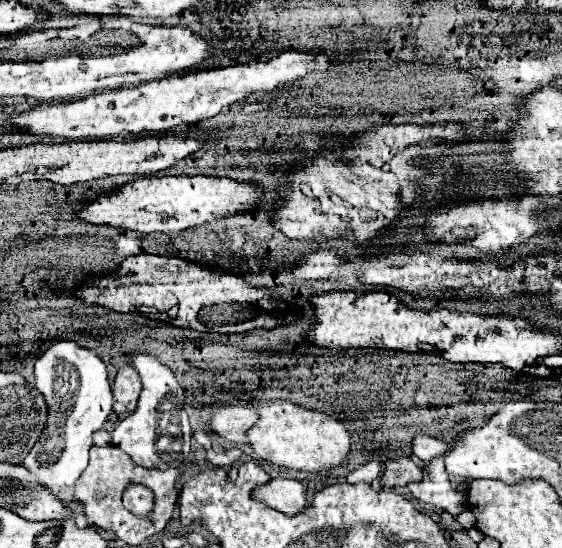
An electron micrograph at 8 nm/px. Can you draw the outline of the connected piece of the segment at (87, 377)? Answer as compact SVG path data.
M71 340L51 344L35 360L35 386L47 404L45 430L25 458L25 468L47 488L71 488L87 468L93 434L113 414L113 394L107 382L107 370L101 358Z

